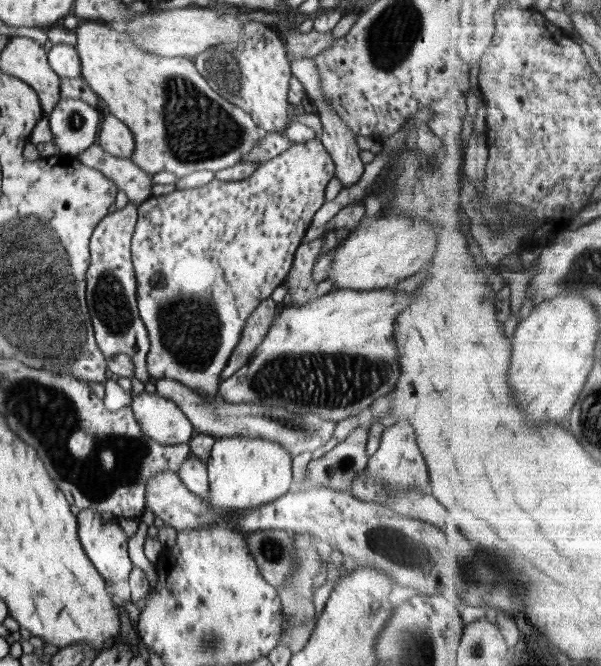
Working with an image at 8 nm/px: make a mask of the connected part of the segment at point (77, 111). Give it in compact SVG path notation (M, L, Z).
M60 99L48 115L52 141L60 153L76 157L97 142L102 114L86 102Z

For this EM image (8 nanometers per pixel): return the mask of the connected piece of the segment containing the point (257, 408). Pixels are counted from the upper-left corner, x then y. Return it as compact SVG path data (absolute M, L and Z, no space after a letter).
M163 377L154 380L157 394L175 402L182 412L188 417L193 428L198 432L222 437L254 437L266 441L276 442L282 446L292 458L304 452L312 453L324 446L334 436L337 422L324 420L316 414L294 414L286 408L270 407L254 402L248 404L230 404L222 396L217 394L214 400L208 400L206 396L188 388L181 382Z

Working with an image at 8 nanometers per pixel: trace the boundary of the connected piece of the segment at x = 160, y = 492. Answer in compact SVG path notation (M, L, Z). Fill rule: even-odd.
M170 472L156 474L147 481L145 504L145 508L154 513L158 523L169 524L176 530L196 530L198 527L202 527L202 525L212 526L212 521L220 523L220 521L226 519L225 512L222 512L222 510L220 515L210 514L210 508L205 504L205 500L190 492L180 481L177 474ZM215 516L221 516L221 518L216 519Z

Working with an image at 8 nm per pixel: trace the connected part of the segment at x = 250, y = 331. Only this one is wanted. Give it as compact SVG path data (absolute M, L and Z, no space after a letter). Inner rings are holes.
M268 297L268 299L262 300L258 307L252 311L244 329L242 329L236 348L232 351L222 374L220 374L220 382L231 377L232 374L248 363L248 359L266 337L270 325L274 323L274 317L278 315L280 310L281 305Z

